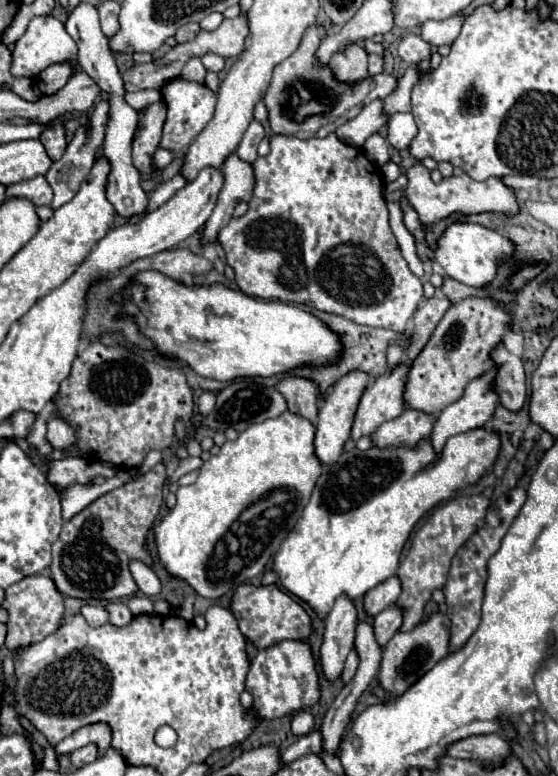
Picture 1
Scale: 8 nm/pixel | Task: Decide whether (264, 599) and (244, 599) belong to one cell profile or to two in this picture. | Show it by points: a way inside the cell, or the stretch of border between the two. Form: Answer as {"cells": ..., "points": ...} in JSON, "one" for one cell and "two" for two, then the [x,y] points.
{"cells":"one","points":[[249,599]]}

